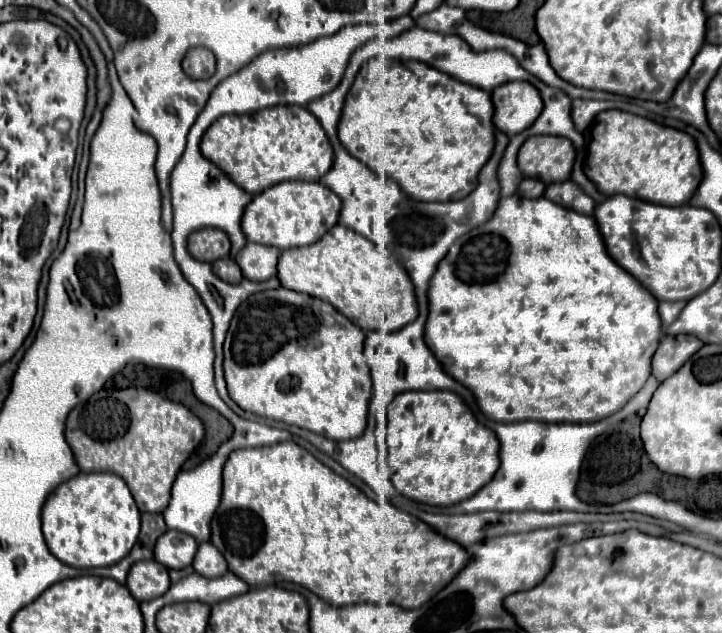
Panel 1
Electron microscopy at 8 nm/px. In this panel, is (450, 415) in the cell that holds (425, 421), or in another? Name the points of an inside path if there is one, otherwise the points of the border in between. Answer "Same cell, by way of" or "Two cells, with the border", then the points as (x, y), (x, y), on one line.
Same cell, by way of (437, 420)

